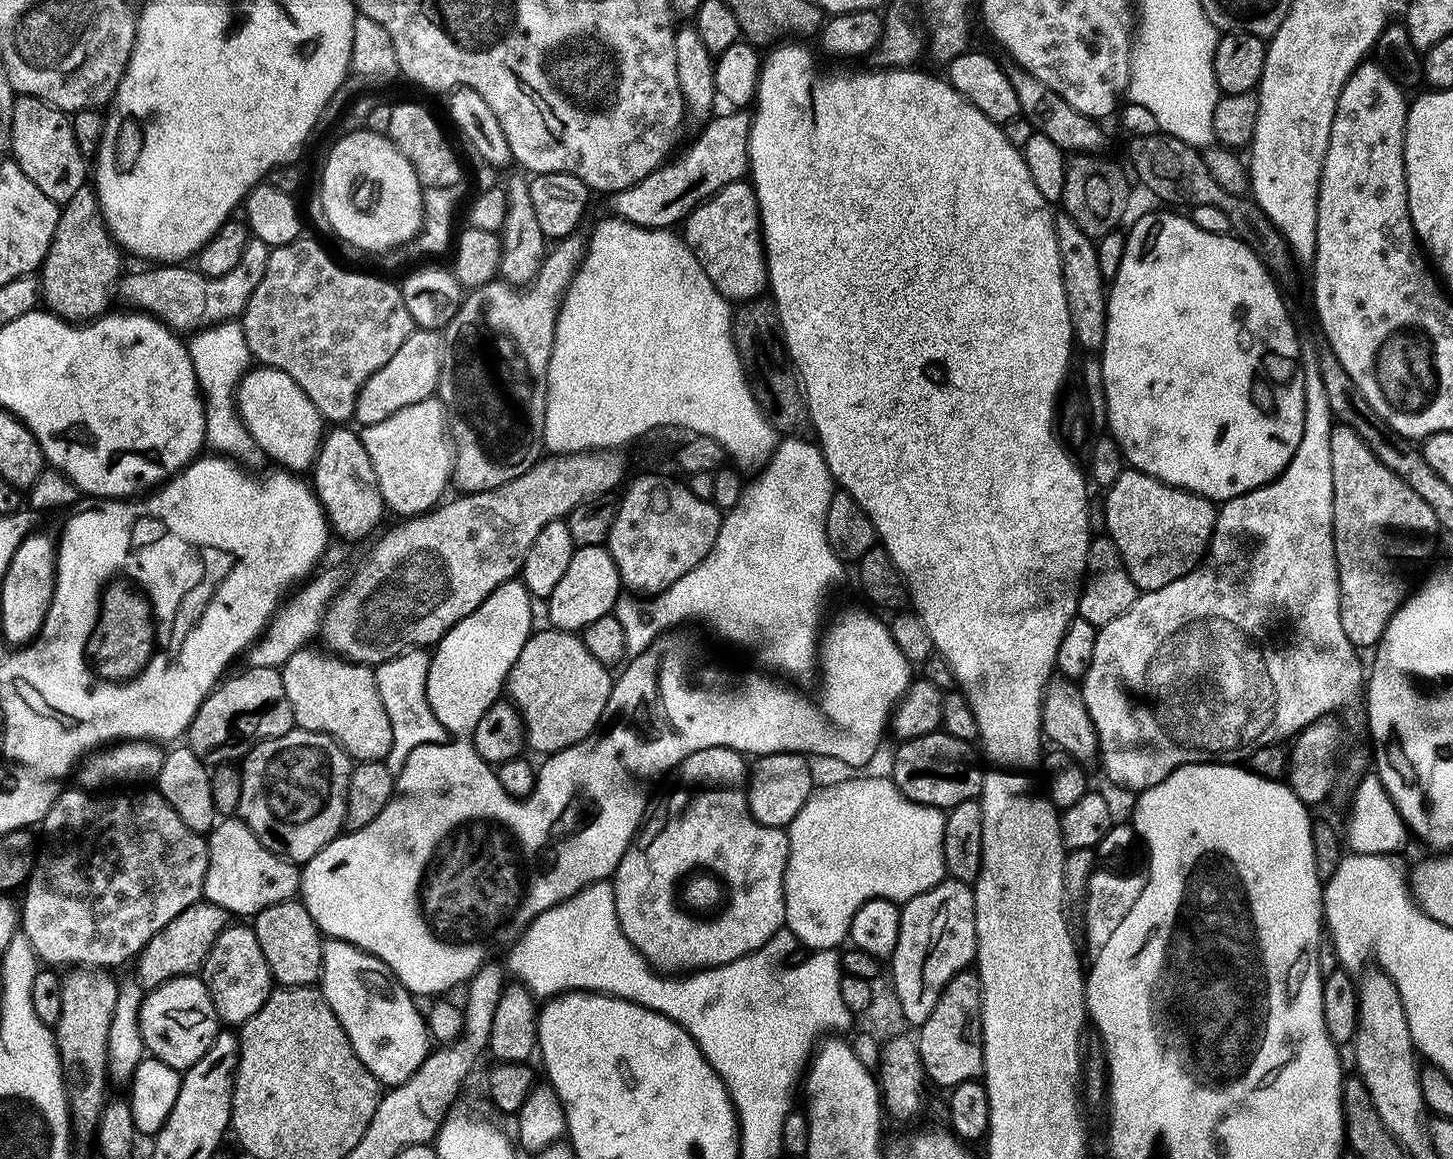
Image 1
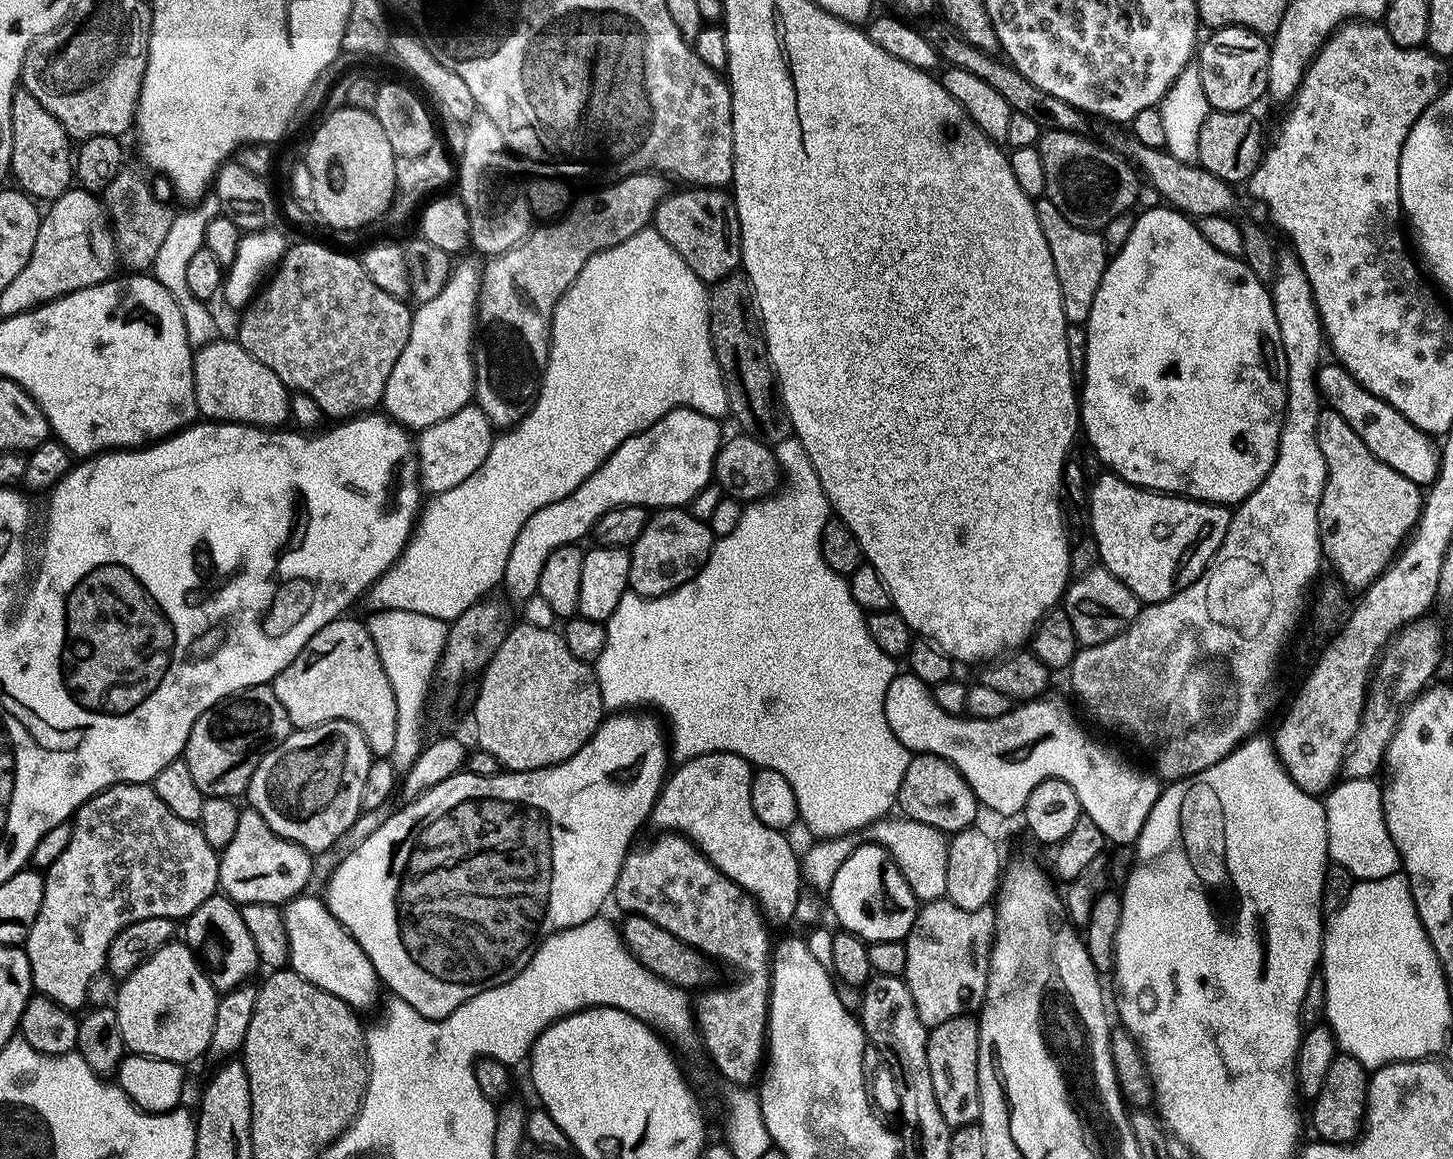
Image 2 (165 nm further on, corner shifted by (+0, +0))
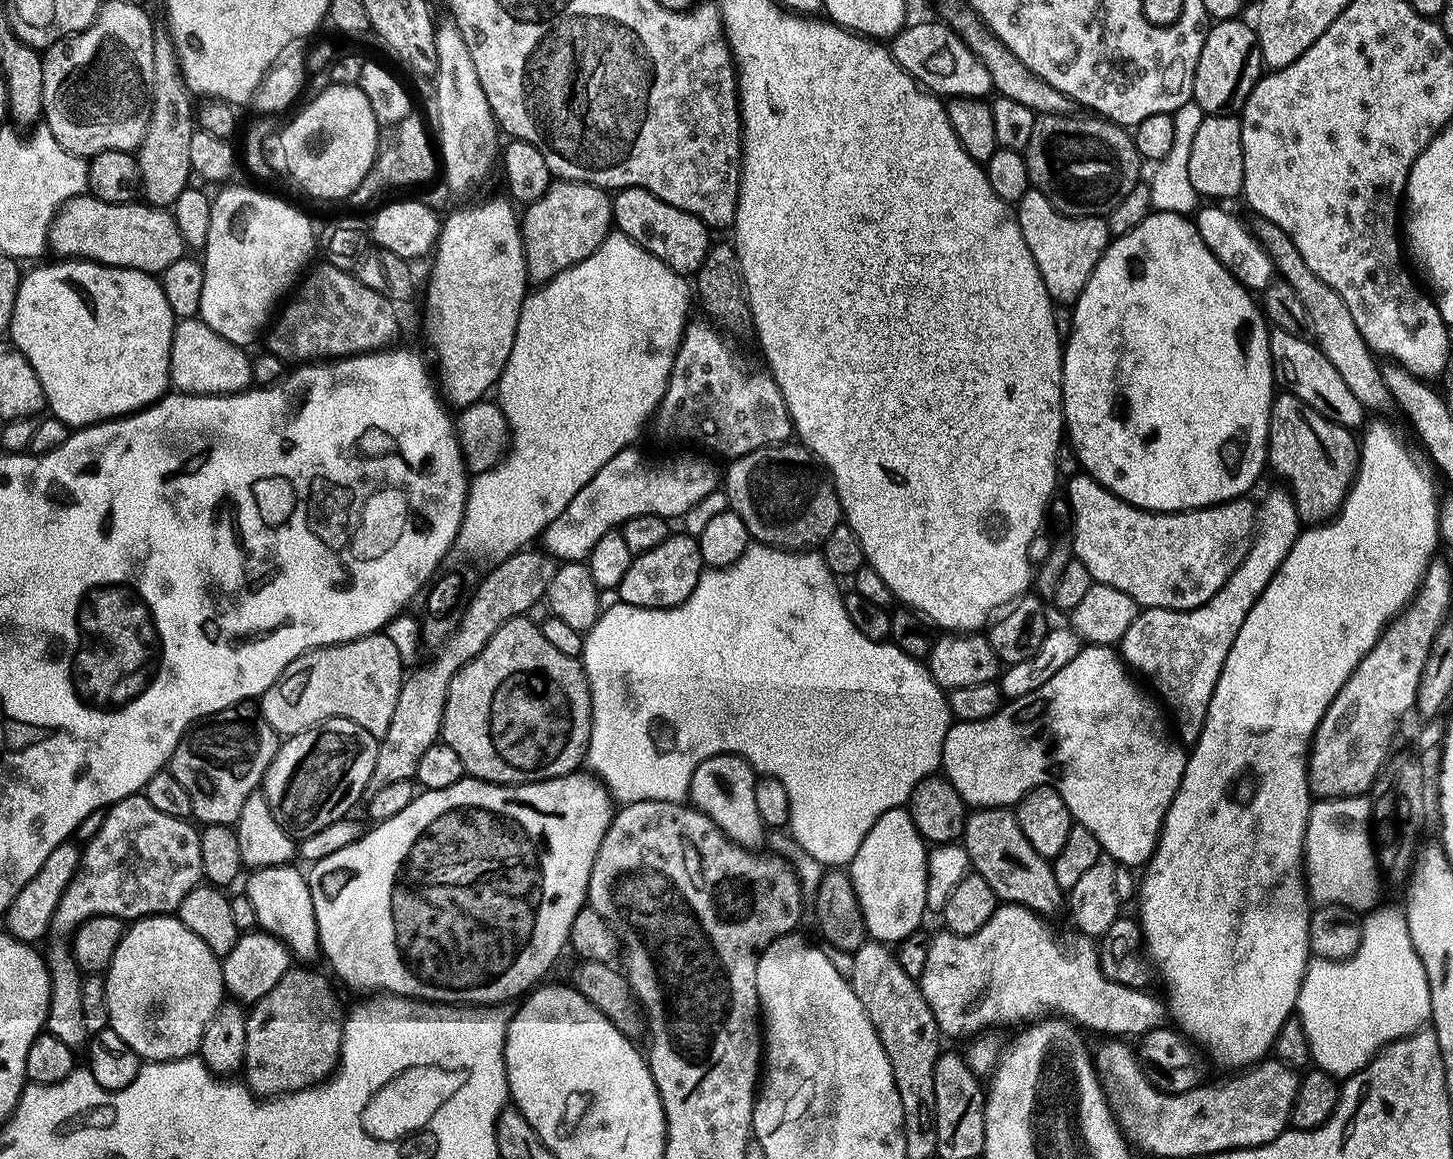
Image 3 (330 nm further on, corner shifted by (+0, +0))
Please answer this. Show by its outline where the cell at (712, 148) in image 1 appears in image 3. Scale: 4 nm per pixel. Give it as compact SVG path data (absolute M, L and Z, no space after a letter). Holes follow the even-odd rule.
M557 179L534 203L523 209L520 237L528 263L528 279L543 286L562 270L590 258L613 231L612 196L594 184Z

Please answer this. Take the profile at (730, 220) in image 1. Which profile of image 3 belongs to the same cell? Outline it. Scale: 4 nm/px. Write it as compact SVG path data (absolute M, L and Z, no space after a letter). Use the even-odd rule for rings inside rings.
M621 188L612 196L612 223L619 235L628 236L638 246L645 248L654 258L658 258L663 264L681 274L697 272L704 265L708 249L714 243L713 233L708 225L701 222L700 217L686 210L678 210L678 206L670 206L670 202L662 202L662 198L658 198L645 188Z

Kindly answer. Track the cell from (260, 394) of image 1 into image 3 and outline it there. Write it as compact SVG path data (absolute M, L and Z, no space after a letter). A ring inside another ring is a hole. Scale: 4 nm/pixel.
M199 318L180 320L172 330L170 346L171 387L185 396L233 396L253 383L252 360L239 344L222 338Z

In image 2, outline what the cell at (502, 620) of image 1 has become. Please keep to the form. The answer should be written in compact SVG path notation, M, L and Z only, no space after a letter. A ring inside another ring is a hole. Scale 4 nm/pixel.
M675 408L668 411L662 419L652 424L646 430L627 439L620 444L618 450L612 452L606 460L586 481L566 498L551 503L535 511L523 524L511 547L504 571L503 587L508 588L507 595L522 602L537 595L538 578L541 577L542 566L546 559L558 546L579 543L591 533L593 526L602 514L608 510L624 505L641 505L649 510L662 508L685 507L698 493L711 483L715 473L715 460L722 443L720 436L721 424L715 417L702 414L693 408Z

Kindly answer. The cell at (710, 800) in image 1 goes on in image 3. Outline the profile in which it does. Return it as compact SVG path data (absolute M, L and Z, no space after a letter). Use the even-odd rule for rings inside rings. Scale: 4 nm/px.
M729 754L706 758L706 762L702 762L698 770L694 770L688 800L691 807L703 816L709 816L735 844L756 850L763 845L760 843L766 835L765 826L758 818L758 805L754 802L757 779L752 765L741 756Z

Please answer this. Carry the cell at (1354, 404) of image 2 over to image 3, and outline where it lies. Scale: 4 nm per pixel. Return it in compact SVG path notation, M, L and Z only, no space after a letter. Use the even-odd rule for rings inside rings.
M1272 328L1268 341L1272 375L1281 389L1291 392L1306 402L1308 408L1344 428L1356 430L1356 427L1359 429L1365 423L1366 409L1360 405L1358 398L1354 398L1354 394L1350 394L1350 390L1346 390L1346 381L1340 377L1338 370L1334 370L1334 366L1330 366L1330 358L1326 358L1326 354L1322 354L1322 350L1311 339Z

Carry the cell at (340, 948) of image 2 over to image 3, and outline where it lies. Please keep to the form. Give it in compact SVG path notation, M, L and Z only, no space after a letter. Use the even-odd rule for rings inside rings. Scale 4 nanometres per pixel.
M279 864L278 866L270 866L269 868L255 869L249 876L252 877L248 880L246 894L250 898L250 906L254 906L257 925L263 931L269 932L271 936L277 936L288 947L289 953L295 959L296 956L300 959L297 961L312 962L308 960L314 959L315 956L319 957L321 955L320 939L318 938L318 930L316 929L314 902L310 898L307 875L303 871L299 872L296 866L292 864Z

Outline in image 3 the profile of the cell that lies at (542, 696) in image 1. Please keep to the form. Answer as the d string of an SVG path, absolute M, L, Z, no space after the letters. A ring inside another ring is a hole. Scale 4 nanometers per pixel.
M523 615L510 618L510 622L502 622L502 626L494 630L494 636L486 642L486 646L482 646L479 654L457 670L448 687L444 717L440 727L440 740L446 746L450 746L450 750L454 750L458 758L462 758L462 766L471 779L485 780L491 784L529 784L565 776L577 771L585 763L592 729L592 695L583 663L575 656L562 654L547 640L546 634L542 634L540 624L528 619L532 618Z

